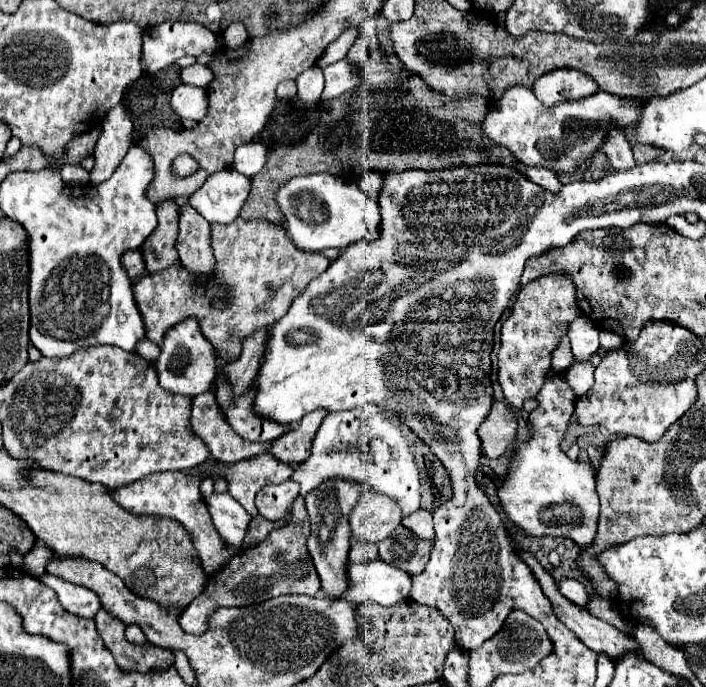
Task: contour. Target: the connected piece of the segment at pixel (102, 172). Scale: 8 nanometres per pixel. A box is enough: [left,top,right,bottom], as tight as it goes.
[90,106,134,184]

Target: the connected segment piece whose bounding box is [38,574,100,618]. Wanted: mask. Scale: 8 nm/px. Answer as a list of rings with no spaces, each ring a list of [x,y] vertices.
[[[42,574],[42,576],[38,576],[38,580],[44,586],[48,584],[58,594],[60,604],[76,616],[94,618],[96,612],[100,610],[100,600],[96,598],[96,594],[92,594],[92,590],[84,590],[84,586],[76,586],[72,582],[62,582],[62,578],[56,578],[52,574]]]

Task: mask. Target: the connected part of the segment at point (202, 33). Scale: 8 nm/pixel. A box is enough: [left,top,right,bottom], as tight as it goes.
[142,22,218,72]

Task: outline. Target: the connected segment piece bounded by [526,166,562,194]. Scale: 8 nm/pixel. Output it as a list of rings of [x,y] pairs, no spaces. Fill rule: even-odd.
[[[534,166],[534,168],[528,168],[526,170],[526,178],[532,180],[534,184],[546,188],[548,192],[552,194],[558,194],[560,192],[560,180],[556,178],[556,174],[552,170],[546,170],[546,168],[540,168],[540,166]]]

